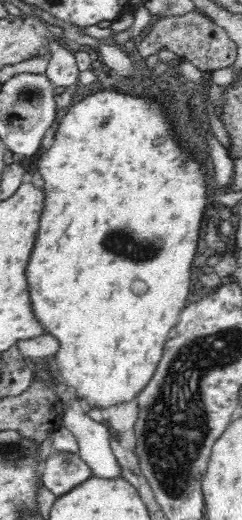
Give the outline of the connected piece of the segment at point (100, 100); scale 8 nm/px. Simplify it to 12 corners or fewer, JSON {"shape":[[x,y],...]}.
{"shape":[[160,95],[40,155],[60,377],[129,402],[190,295],[208,169]]}

